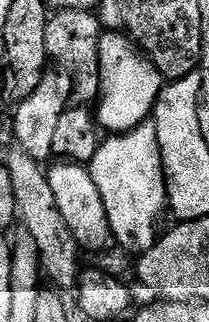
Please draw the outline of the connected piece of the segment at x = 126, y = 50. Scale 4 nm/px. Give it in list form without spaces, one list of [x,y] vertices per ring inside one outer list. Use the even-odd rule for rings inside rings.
[[[108,29],[100,37],[100,93],[98,96],[100,111],[98,110],[98,117],[103,130],[108,133],[132,131],[137,125],[145,122],[155,112],[160,95],[166,86],[164,72],[127,34],[125,35],[119,35],[116,29]]]

